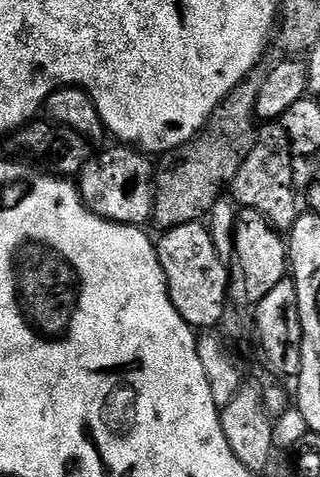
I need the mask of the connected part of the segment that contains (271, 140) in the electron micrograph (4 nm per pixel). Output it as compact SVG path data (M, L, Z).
M260 125L255 132L253 148L249 156L245 156L245 164L241 164L237 176L231 182L230 197L236 207L261 212L261 216L269 220L274 230L290 232L301 213L301 198L295 195L295 165L297 162L282 125Z

